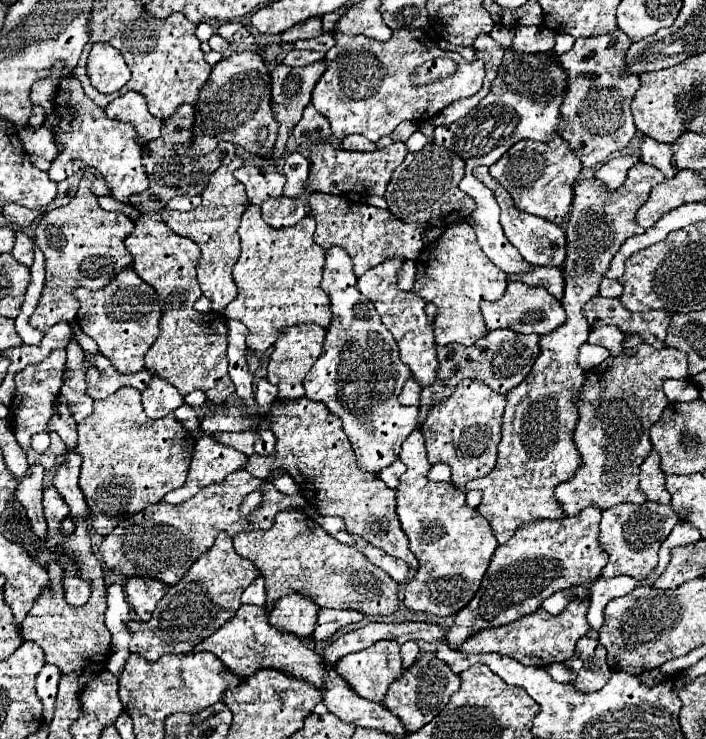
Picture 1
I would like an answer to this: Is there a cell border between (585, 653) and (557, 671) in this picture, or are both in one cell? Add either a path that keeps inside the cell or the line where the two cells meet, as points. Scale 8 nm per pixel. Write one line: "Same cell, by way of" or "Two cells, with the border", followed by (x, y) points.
Two cells, with the border (564, 663), (564, 666), (567, 666), (569, 668), (569, 671), (575, 672), (575, 675), (577, 676), (575, 681), (573, 681), (572, 685)

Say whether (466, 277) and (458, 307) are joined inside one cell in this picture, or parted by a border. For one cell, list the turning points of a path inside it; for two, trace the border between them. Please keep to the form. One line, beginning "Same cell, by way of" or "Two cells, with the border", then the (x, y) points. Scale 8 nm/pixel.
Same cell, by way of (457, 289)

